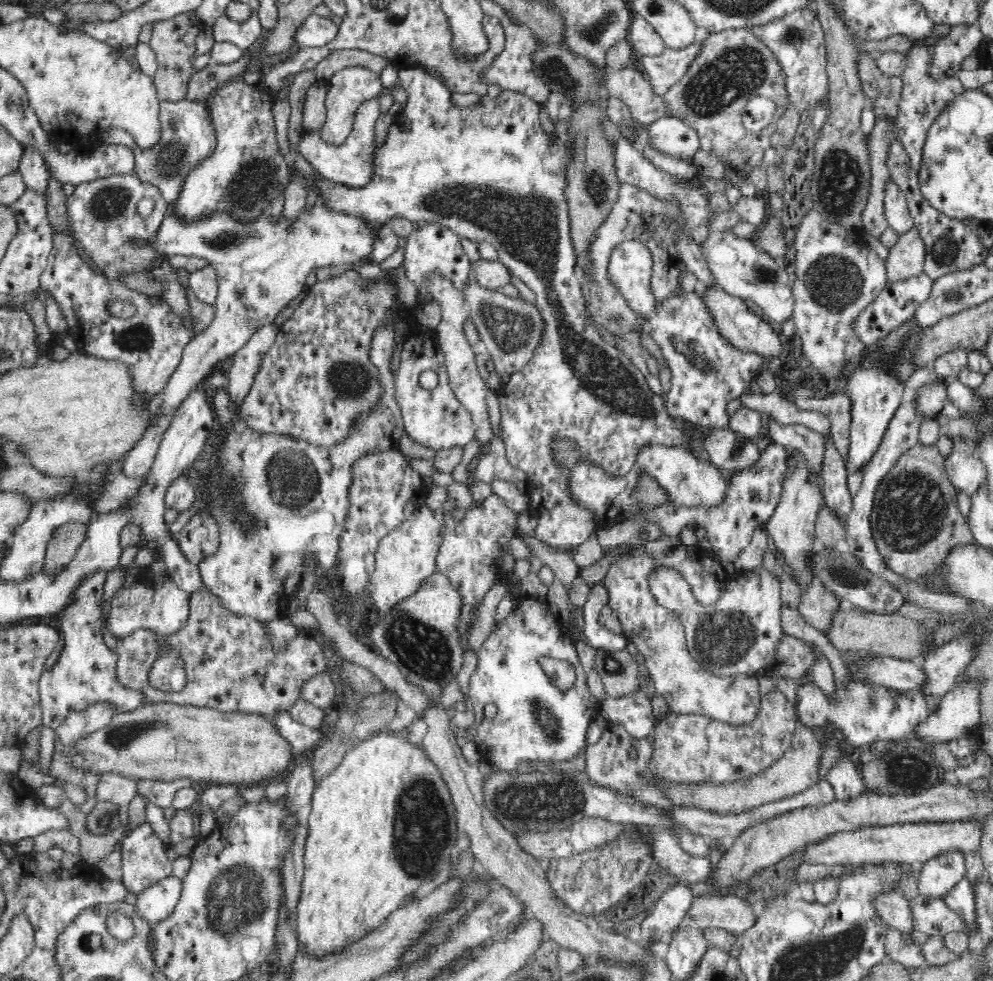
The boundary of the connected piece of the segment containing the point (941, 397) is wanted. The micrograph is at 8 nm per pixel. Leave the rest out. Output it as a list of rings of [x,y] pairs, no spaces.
[[[932,385],[930,388],[923,388],[916,393],[916,409],[922,416],[937,419],[939,416],[951,418],[964,418],[964,411],[951,404],[947,398],[945,388],[947,386]]]

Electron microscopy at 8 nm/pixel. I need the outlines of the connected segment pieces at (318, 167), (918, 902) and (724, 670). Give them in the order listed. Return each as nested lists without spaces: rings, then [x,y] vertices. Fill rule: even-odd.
[[[377,98],[363,103],[356,111],[353,130],[340,146],[332,146],[327,142],[319,140],[318,132],[309,132],[299,142],[299,151],[302,156],[310,162],[312,168],[323,178],[350,189],[362,189],[369,185],[374,176],[374,162],[376,161],[376,150],[374,150],[374,126],[380,116],[381,109]]]
[[[917,894],[909,901],[909,905],[916,932],[942,937],[950,932],[964,932],[967,936],[973,933],[964,925],[957,912],[948,908],[945,900]]]
[[[762,566],[750,571],[737,572],[736,580],[728,582],[726,590],[720,595],[718,602],[709,608],[697,602],[690,587],[686,586],[686,582],[682,582],[682,578],[678,578],[678,576],[680,574],[676,570],[660,568],[658,572],[654,572],[650,576],[650,591],[660,606],[666,606],[666,609],[673,610],[680,617],[685,626],[687,649],[695,661],[701,663],[710,673],[723,676],[755,674],[774,661],[776,648],[785,634],[782,623],[780,623],[780,608],[783,606],[780,599],[780,582],[774,574]]]

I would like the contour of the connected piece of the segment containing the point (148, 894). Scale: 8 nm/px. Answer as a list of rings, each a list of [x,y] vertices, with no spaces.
[[[173,874],[164,877],[137,894],[136,910],[150,924],[162,922],[174,910],[181,890],[182,881],[178,877]]]

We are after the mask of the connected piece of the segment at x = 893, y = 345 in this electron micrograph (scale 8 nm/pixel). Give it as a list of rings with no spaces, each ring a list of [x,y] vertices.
[[[913,315],[907,319],[907,322],[900,329],[892,332],[886,339],[881,339],[878,343],[875,343],[874,348],[868,348],[864,362],[859,363],[859,366],[855,367],[855,370],[851,372],[850,377],[846,380],[844,392],[852,401],[852,422],[850,422],[849,430],[850,444],[847,447],[847,454],[844,456],[848,473],[863,470],[863,467],[874,457],[876,450],[884,439],[890,419],[901,405],[902,394],[904,394],[903,383],[892,375],[892,370],[890,368],[886,368],[886,370],[882,368],[881,370],[881,366],[875,361],[878,359],[882,361],[880,365],[890,367],[889,362],[892,362],[891,359],[895,358],[894,354],[898,353],[905,342],[910,341],[914,334],[918,333],[919,329],[916,329],[915,324]]]

